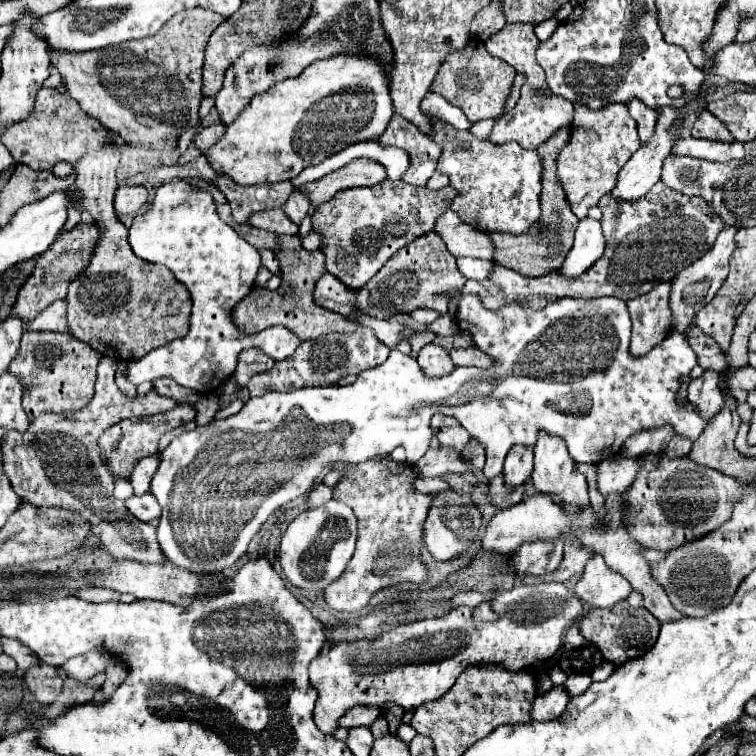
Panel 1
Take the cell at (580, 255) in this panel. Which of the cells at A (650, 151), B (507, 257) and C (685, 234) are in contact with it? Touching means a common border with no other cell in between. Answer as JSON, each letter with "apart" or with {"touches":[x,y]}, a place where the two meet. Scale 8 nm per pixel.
{"A":"apart","B":{"touches":[572,244]},"C":{"touches":[603,251]}}

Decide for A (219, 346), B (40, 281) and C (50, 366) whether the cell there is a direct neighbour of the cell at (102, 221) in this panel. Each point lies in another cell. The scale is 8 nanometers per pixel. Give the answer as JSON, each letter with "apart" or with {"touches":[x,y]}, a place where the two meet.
{"A":{"touches":[177,280]},"B":{"touches":[88,262]},"C":{"touches":[86,343]}}

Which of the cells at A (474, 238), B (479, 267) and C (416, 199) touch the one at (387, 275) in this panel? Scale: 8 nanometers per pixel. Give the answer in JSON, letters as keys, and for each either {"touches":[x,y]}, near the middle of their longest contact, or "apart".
{"A":{"touches":[444,243]},"B":{"touches":[459,270]},"C":{"touches":[391,256]}}

